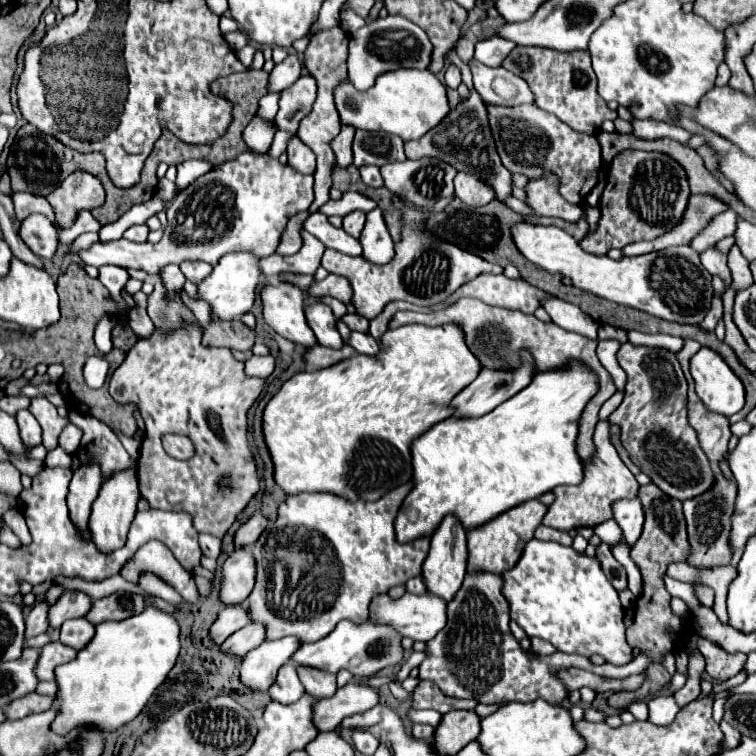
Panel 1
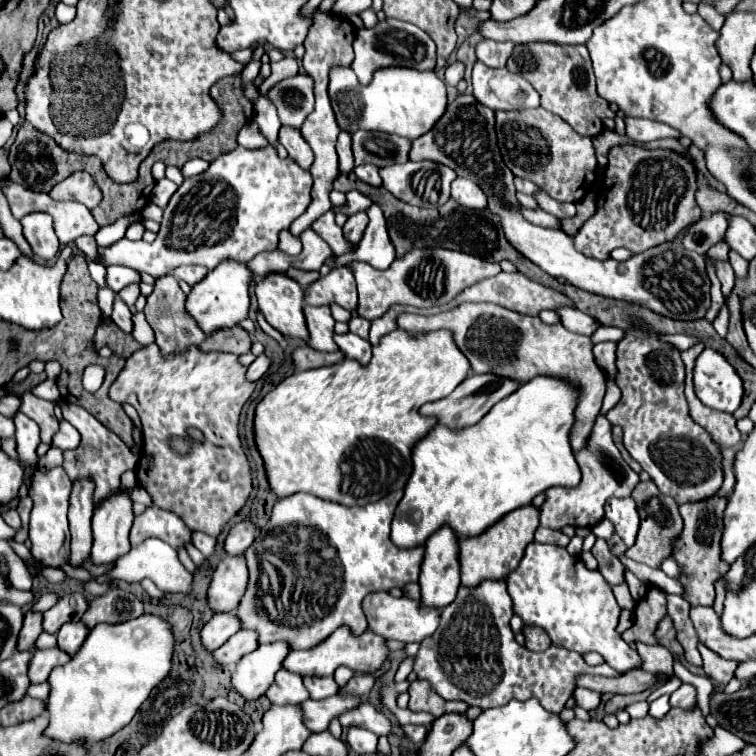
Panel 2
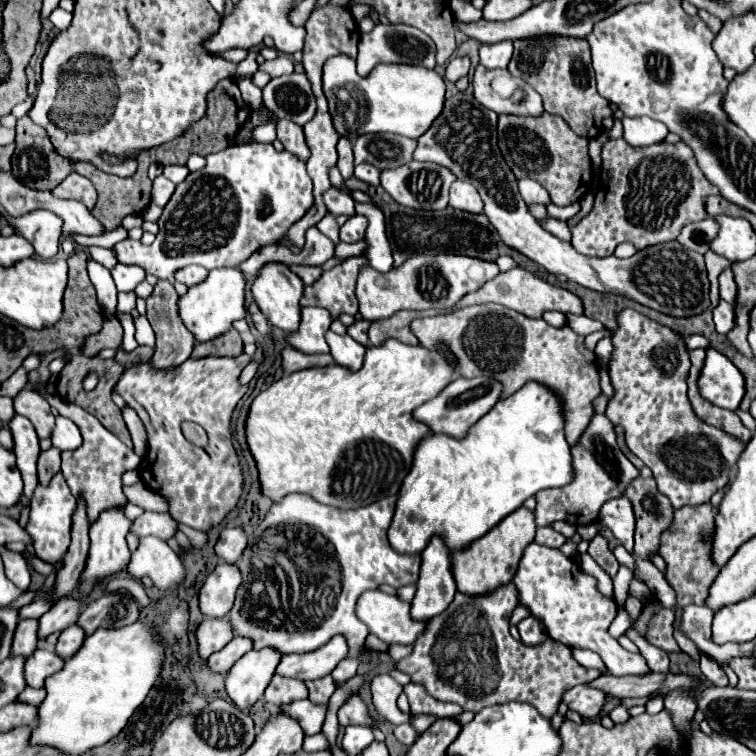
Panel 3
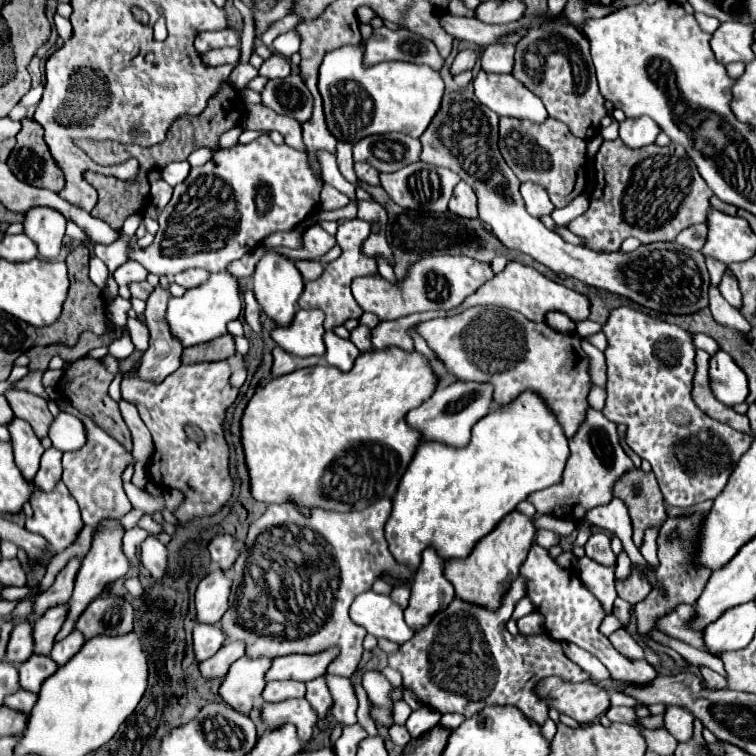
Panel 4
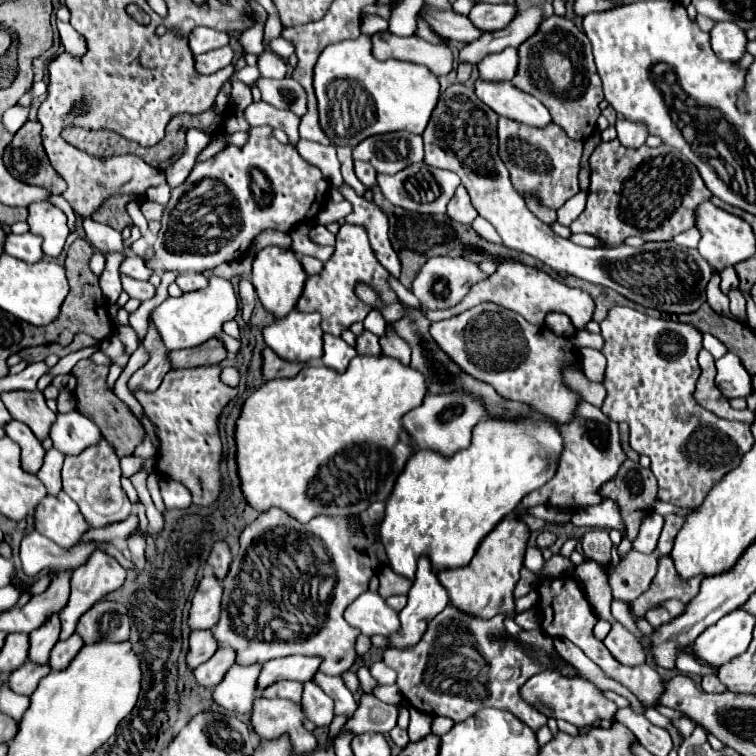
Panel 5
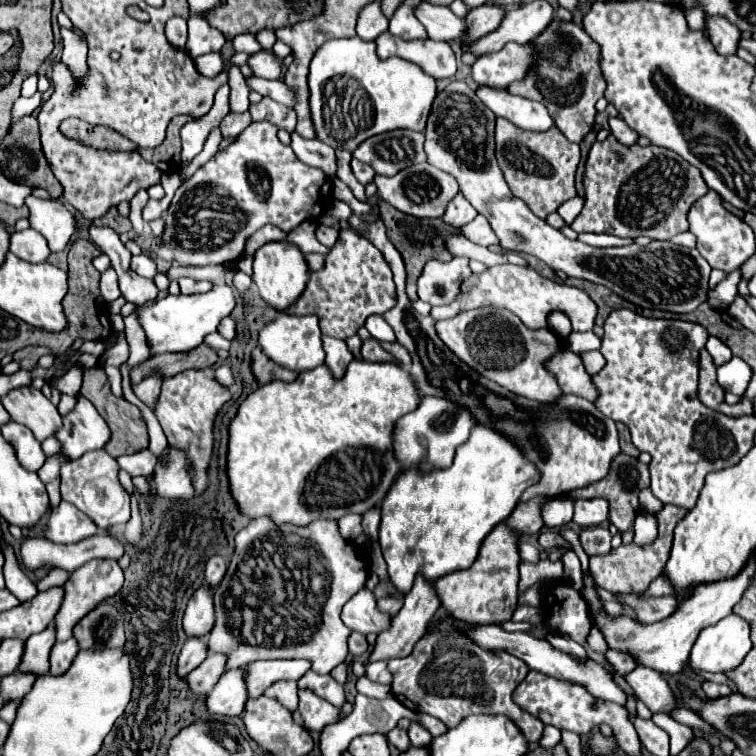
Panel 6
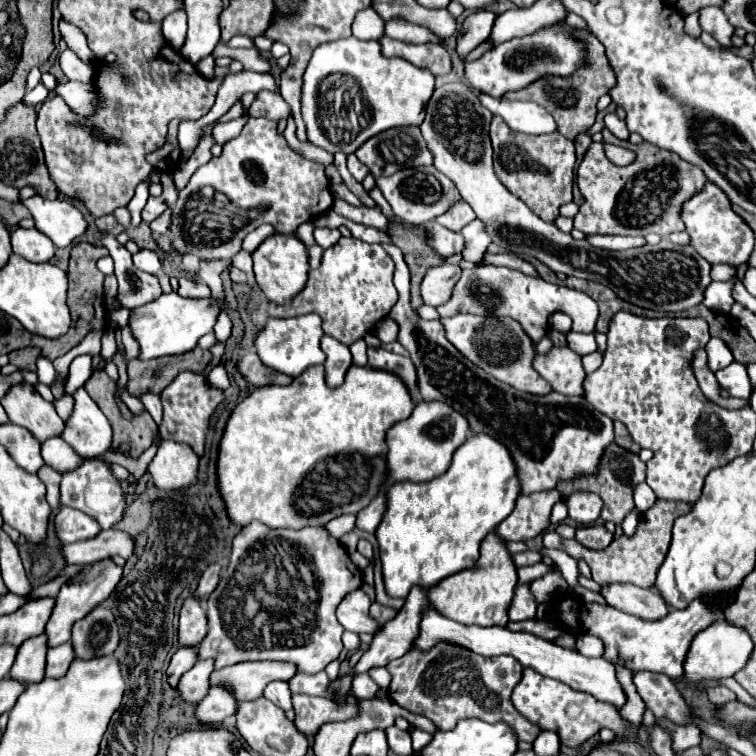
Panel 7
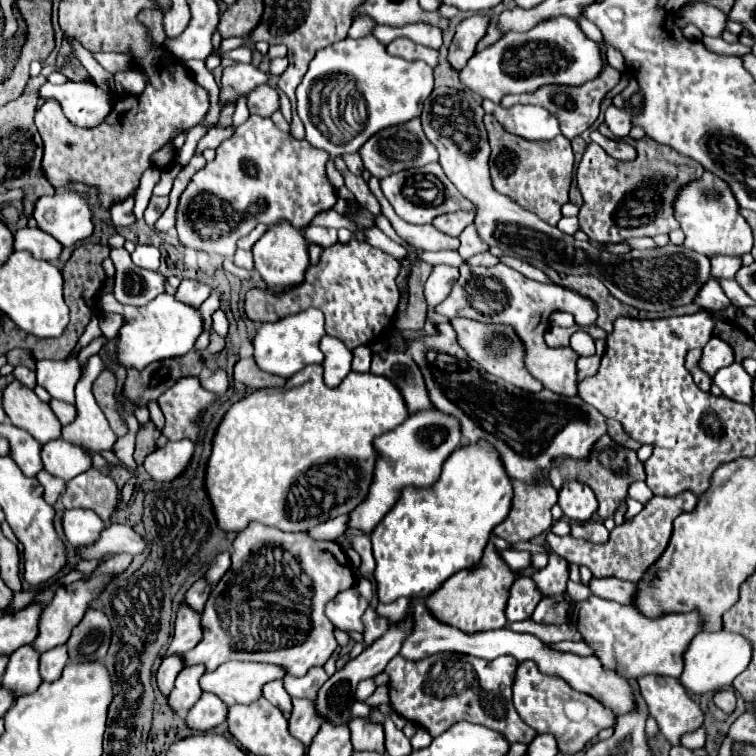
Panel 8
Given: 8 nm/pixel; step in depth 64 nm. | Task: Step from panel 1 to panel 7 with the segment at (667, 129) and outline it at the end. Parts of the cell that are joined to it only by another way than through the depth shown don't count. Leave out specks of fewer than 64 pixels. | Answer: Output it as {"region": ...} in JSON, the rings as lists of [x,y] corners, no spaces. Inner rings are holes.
{"region":[[[610,112],[610,114],[606,114],[606,128],[616,136],[616,138],[620,138],[620,140],[626,140],[628,138],[628,128],[626,128],[626,120],[622,120],[618,114],[614,114],[614,112]]]}

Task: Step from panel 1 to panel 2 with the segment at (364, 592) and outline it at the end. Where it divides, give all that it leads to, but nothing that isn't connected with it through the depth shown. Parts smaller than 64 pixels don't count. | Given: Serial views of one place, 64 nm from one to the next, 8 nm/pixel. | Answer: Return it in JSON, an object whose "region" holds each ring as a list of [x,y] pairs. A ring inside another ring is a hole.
{"region":[[[392,492],[390,496],[384,496],[374,504],[356,508],[326,502],[312,494],[292,494],[288,498],[278,500],[274,504],[268,524],[260,530],[252,546],[244,552],[250,574],[248,574],[248,588],[236,608],[236,616],[240,616],[242,628],[254,628],[254,632],[258,632],[260,636],[258,644],[286,642],[290,650],[314,648],[344,624],[348,624],[354,636],[364,634],[368,626],[360,604],[366,594],[374,590],[390,590],[394,586],[402,588],[408,582],[418,582],[424,548],[400,550],[390,542],[390,522],[400,498],[402,492]],[[276,554],[300,556],[300,570],[296,568],[294,572],[292,564],[286,560],[272,560]],[[274,570],[284,570],[284,578],[280,574],[272,576],[270,572]]]}

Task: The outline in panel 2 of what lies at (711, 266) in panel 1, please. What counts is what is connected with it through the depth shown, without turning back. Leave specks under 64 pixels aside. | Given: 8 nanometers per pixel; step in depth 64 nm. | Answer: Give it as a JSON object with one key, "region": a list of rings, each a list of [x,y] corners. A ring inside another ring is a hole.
{"region":[[[718,262],[716,264],[716,274],[718,274],[718,280],[722,284],[724,298],[728,298],[732,288],[734,288],[734,270],[732,270],[732,266],[728,262]]]}

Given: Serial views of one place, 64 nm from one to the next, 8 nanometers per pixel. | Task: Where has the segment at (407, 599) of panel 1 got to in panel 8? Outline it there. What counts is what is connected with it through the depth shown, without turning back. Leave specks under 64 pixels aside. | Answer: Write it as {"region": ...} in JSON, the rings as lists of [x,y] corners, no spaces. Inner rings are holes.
{"region":[[[348,588],[344,592],[338,592],[338,596],[326,604],[326,616],[340,630],[362,632],[360,618],[366,608],[368,602],[356,592],[356,588]]]}

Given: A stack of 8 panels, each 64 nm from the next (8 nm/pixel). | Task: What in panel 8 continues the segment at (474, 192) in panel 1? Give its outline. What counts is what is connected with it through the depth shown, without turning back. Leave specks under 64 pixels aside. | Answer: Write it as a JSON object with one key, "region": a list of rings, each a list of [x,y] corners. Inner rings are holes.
{"region":[[[452,212],[452,214],[444,214],[432,220],[432,226],[436,226],[440,232],[448,234],[448,236],[460,236],[460,232],[470,226],[474,222],[474,214],[472,212]]]}

